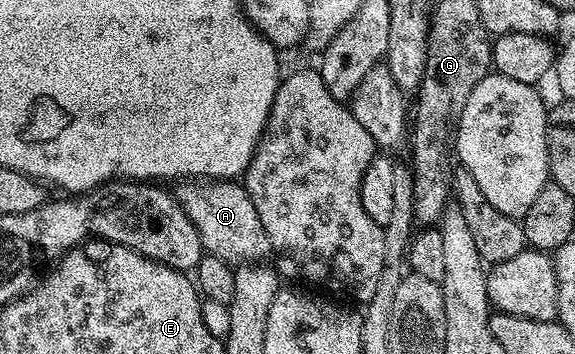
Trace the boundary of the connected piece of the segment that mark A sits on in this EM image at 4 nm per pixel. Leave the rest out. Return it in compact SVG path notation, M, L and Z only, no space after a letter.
M197 178L192 182L178 183L175 195L191 222L195 222L202 249L208 255L240 266L264 261L265 255L273 252L273 244L267 238L267 230L263 230L263 222L259 222L259 214L255 214L255 206L244 183Z

